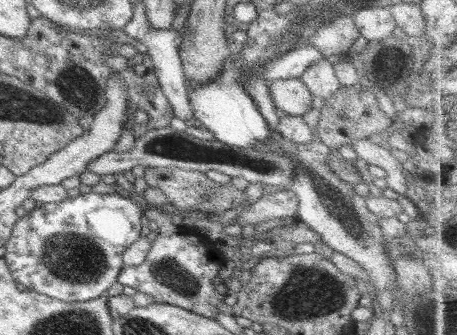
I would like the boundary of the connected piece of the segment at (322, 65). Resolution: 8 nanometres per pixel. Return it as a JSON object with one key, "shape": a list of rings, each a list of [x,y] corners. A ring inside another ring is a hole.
{"shape":[[[322,58],[306,67],[306,71],[298,77],[310,95],[324,101],[340,87],[333,74],[333,63],[331,58]]]}

